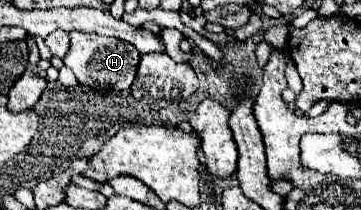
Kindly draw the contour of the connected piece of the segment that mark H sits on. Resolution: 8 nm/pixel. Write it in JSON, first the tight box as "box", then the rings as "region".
{"box":[63,32,139,90],"region":[[[71,32],[71,46],[69,52],[63,56],[63,62],[67,68],[75,72],[75,78],[79,84],[91,86],[91,88],[111,88],[111,90],[129,90],[137,64],[139,64],[139,52],[137,48],[131,48],[131,44],[115,38],[105,38],[99,34],[87,34],[87,32]]]}

